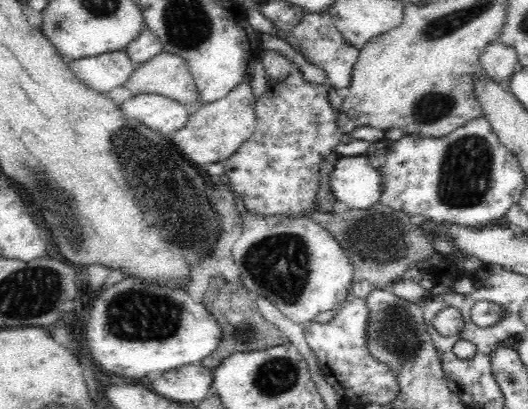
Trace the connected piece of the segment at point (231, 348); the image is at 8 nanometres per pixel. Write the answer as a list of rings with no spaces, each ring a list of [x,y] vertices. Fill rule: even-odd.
[[[223,277],[211,278],[209,290],[205,292],[203,302],[209,311],[209,315],[215,321],[219,321],[219,327],[224,334],[220,338],[217,348],[201,360],[201,366],[214,371],[223,362],[223,358],[227,358],[235,352],[251,352],[290,342],[281,330],[269,325],[268,322],[263,322],[255,302],[256,296],[255,293],[243,286],[241,280],[229,282]],[[231,334],[234,334],[234,337],[235,334],[241,334],[241,339],[229,338]]]

